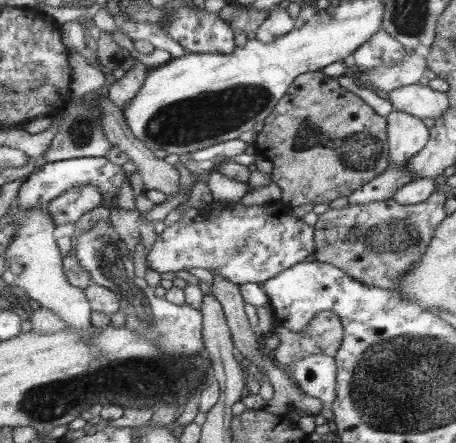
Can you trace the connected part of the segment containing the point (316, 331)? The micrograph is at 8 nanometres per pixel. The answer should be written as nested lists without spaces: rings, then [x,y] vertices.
[[[332,311],[316,314],[308,329],[302,332],[290,331],[278,325],[279,346],[272,358],[282,367],[312,354],[326,354],[335,357],[343,339],[340,317]]]

